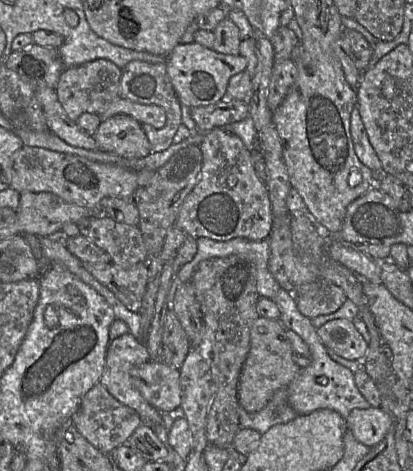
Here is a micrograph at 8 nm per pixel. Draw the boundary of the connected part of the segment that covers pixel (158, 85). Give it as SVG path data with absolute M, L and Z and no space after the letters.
M139 60L129 62L121 69L119 97L138 104L161 107L166 116L165 125L160 129L156 129L149 124L141 124L141 128L148 139L150 153L164 151L172 145L172 139L182 122L181 104L166 74L165 63L153 64Z

